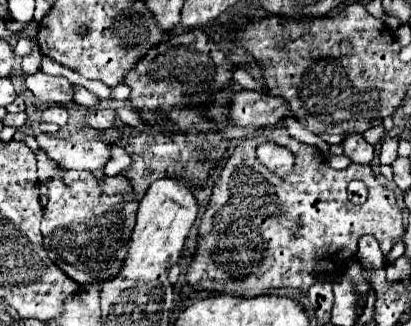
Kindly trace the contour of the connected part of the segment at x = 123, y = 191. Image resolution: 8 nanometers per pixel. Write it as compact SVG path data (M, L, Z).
M44 150L38 152L38 178L42 184L48 186L48 204L44 208L44 220L42 220L42 234L44 234L44 246L48 252L48 258L74 282L106 282L112 278L114 272L120 270L124 258L126 258L126 246L130 242L130 230L134 230L134 214L138 210L138 202L134 200L134 192L130 188L130 182L124 176L104 178L104 182L98 182L92 172L68 172L58 170L54 162L50 162L44 154Z

